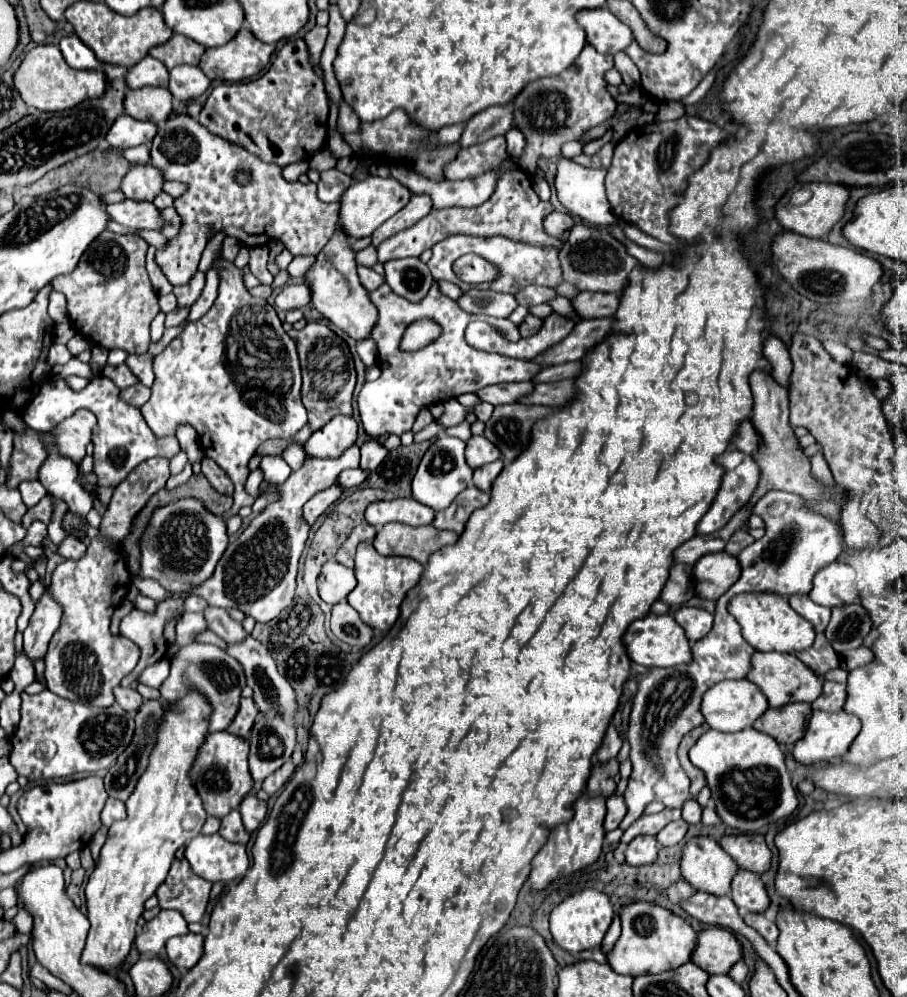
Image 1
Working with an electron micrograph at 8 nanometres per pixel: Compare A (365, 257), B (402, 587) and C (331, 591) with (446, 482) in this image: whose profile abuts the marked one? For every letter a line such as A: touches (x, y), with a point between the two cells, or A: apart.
A: apart
B: apart
C: apart

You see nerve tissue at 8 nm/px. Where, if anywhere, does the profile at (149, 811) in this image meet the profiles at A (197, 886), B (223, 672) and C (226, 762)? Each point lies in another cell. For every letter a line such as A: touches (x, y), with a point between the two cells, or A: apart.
A: touches (166, 876)
B: touches (204, 698)
C: touches (192, 779)

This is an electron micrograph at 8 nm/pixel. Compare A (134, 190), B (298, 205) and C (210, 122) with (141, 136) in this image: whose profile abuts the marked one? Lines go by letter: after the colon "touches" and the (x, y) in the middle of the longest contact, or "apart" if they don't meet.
A: apart
B: touches (154, 135)
C: apart

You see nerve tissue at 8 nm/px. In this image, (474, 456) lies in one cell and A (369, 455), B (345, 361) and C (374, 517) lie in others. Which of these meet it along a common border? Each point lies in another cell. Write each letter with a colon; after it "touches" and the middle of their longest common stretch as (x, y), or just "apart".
A: apart
B: apart
C: apart

